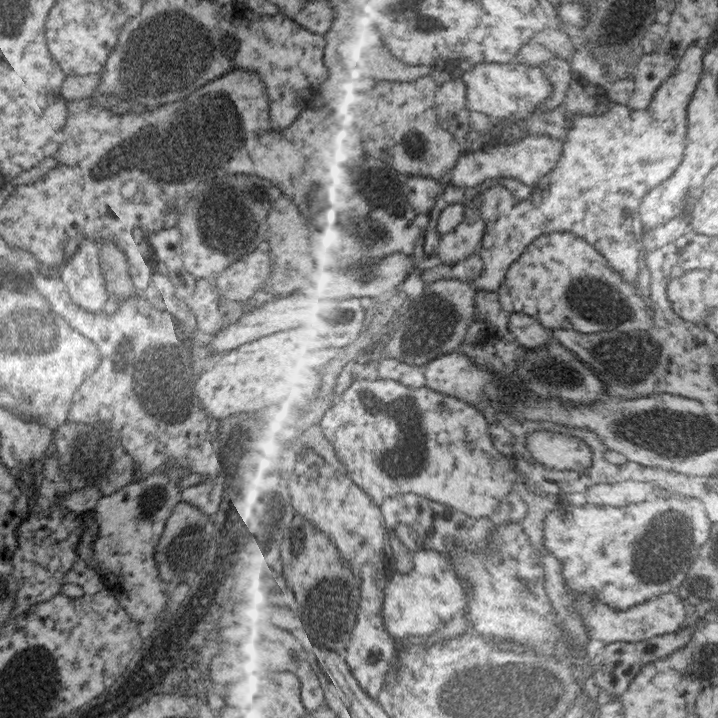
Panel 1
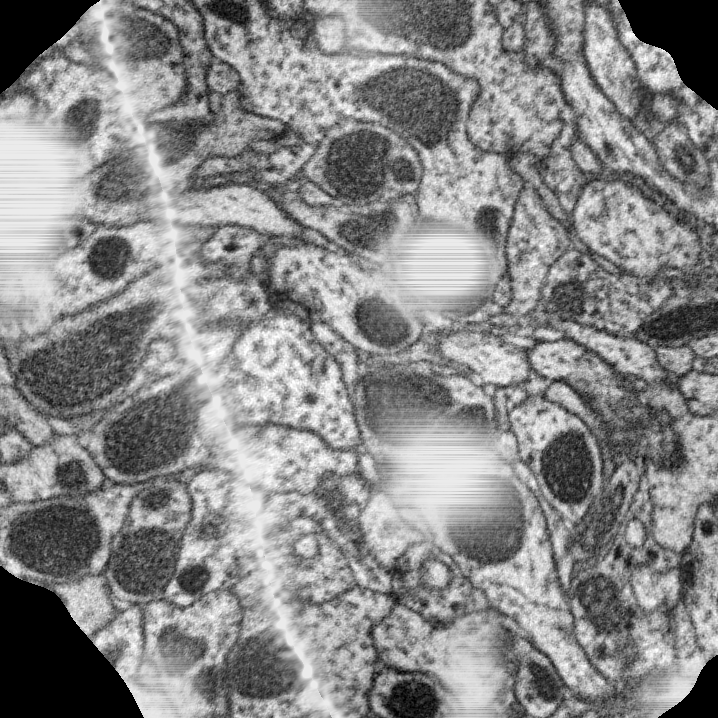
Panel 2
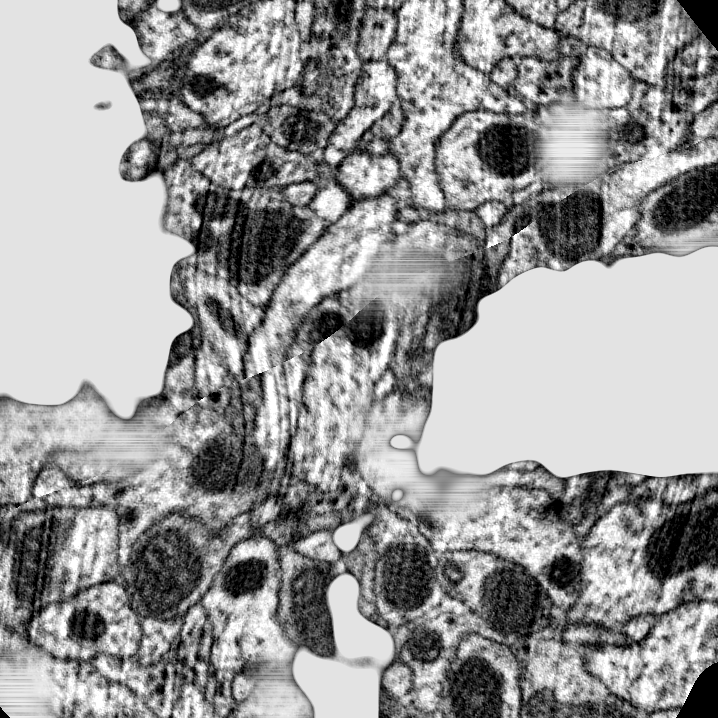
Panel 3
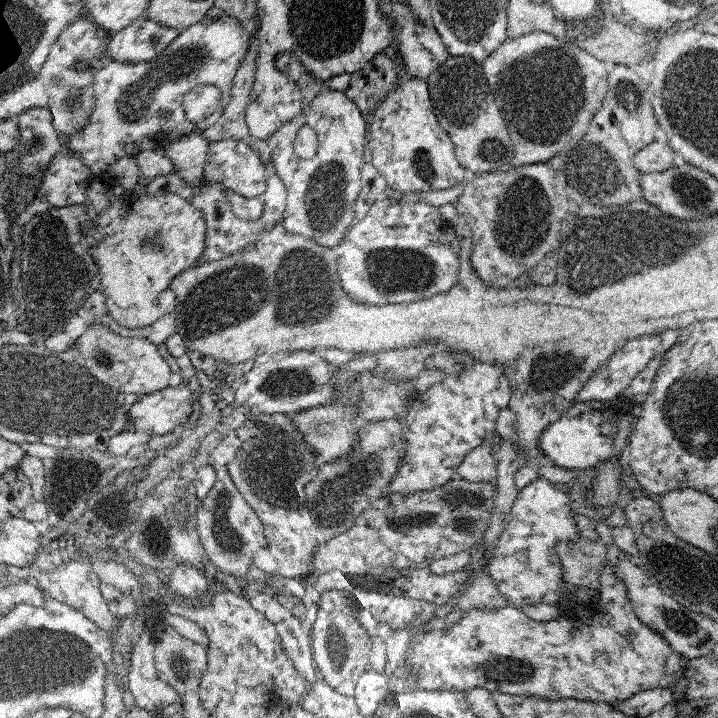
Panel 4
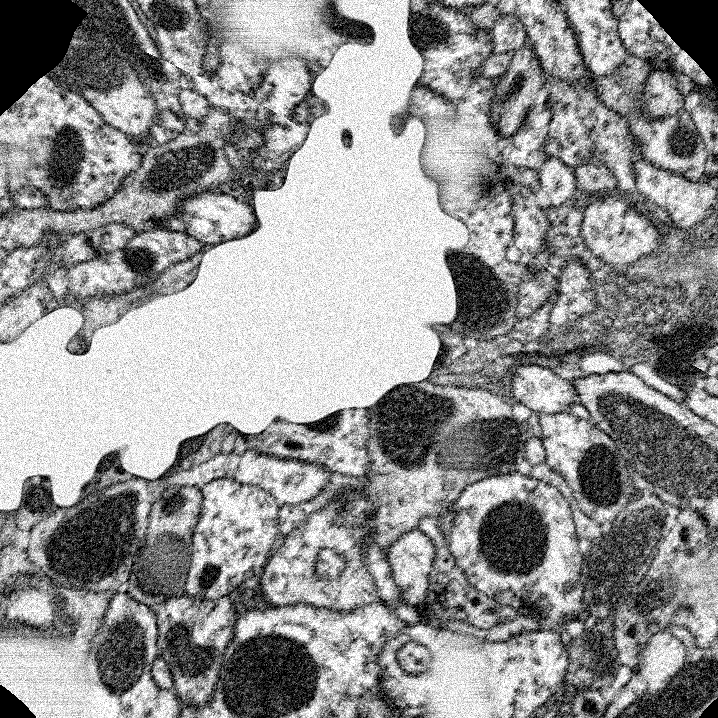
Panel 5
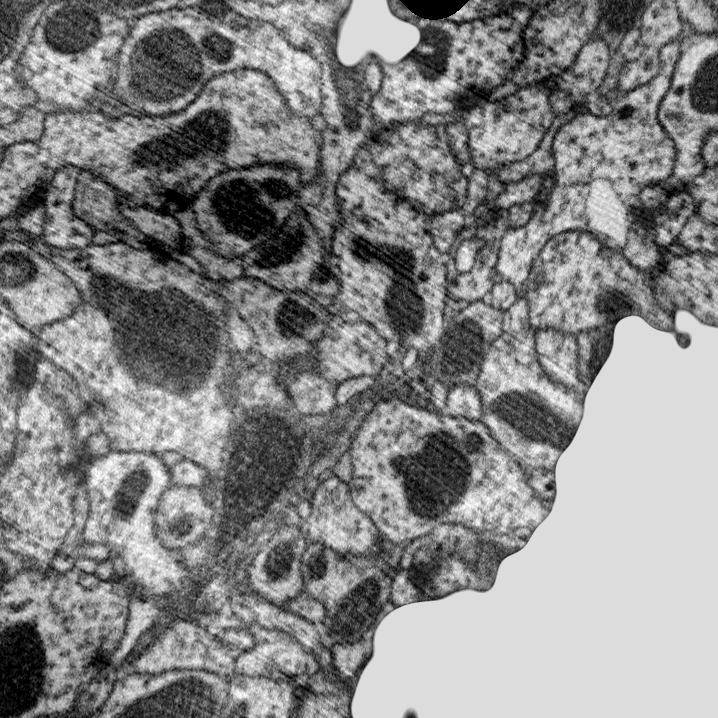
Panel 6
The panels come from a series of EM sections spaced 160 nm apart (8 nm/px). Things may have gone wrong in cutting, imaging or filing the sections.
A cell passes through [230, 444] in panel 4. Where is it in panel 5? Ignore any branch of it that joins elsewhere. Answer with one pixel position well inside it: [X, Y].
[527, 330]

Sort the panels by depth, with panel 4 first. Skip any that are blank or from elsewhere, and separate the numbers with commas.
4, 5, 2, 3, 1, 6

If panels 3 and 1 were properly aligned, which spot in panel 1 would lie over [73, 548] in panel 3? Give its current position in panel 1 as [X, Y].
[35, 365]

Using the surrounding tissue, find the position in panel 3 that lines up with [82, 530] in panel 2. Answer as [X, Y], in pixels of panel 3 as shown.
[473, 653]

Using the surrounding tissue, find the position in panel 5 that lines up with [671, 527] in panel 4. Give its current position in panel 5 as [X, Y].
[135, 98]

